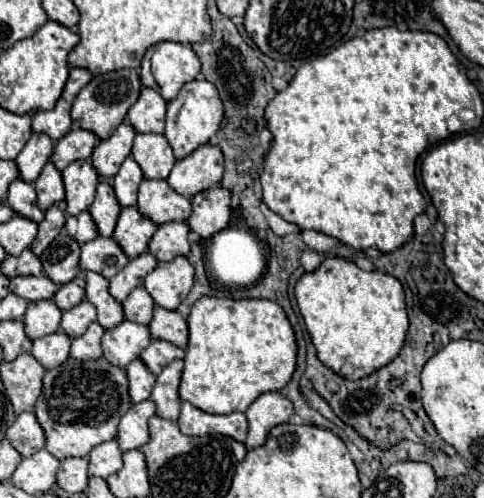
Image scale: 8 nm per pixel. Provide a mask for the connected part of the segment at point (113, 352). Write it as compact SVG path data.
M122 320L118 326L108 328L102 338L104 358L114 366L126 368L132 360L140 356L140 352L150 344L148 326L136 324L130 320Z

